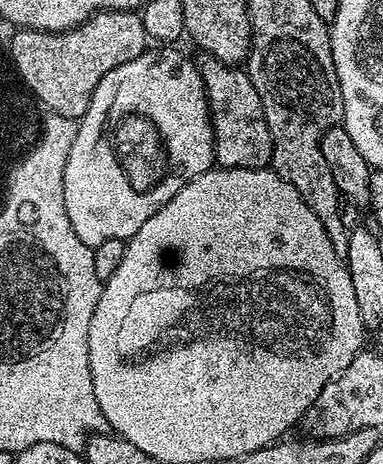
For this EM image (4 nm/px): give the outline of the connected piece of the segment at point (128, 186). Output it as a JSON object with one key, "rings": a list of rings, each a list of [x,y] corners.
{"rings":[[[145,49],[134,61],[110,69],[90,97],[90,109],[81,119],[64,170],[66,213],[74,233],[90,248],[102,241],[131,239],[191,179],[213,170],[214,133],[200,68],[176,50],[180,49]]]}

